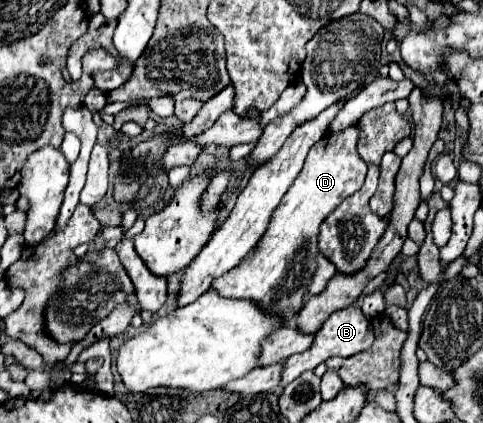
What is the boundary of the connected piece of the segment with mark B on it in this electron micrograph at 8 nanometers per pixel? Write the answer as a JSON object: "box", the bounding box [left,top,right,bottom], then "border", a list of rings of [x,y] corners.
{"box":[273,308,373,390],"border":[[[345,308],[341,312],[335,312],[333,316],[329,316],[329,320],[323,324],[321,332],[315,334],[313,338],[313,344],[309,350],[305,350],[303,354],[297,354],[297,356],[291,356],[289,360],[283,362],[283,370],[281,370],[281,382],[279,386],[273,390],[281,390],[285,388],[293,378],[297,378],[301,372],[305,370],[315,370],[321,362],[325,362],[327,358],[331,356],[353,356],[365,348],[369,348],[369,344],[373,344],[373,328],[369,328],[369,316],[365,316],[359,308]]]}

